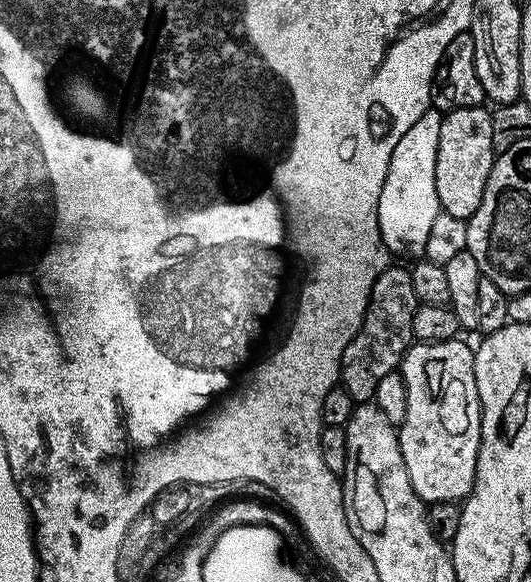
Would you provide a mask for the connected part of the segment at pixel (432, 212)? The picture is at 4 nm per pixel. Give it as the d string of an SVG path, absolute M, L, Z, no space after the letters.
M430 109L403 133L395 153L391 153L391 165L383 181L383 193L379 193L379 233L390 256L406 255L409 261L424 256L431 225L441 212L439 193L435 193L435 157L439 153L439 125L442 112Z

